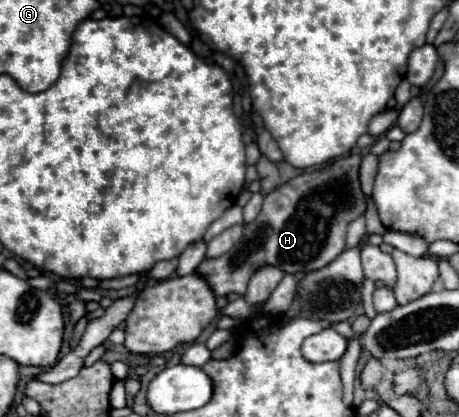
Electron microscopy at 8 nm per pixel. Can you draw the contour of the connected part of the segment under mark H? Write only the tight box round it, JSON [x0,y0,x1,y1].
[197,153,367,295]

